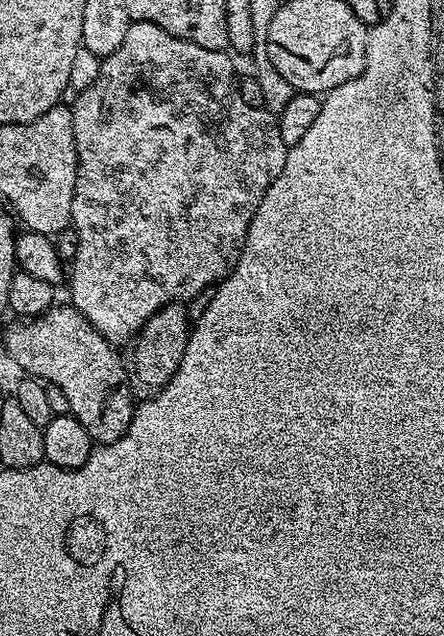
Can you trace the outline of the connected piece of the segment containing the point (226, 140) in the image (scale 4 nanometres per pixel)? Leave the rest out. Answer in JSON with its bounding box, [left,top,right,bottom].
[70,20,289,346]

